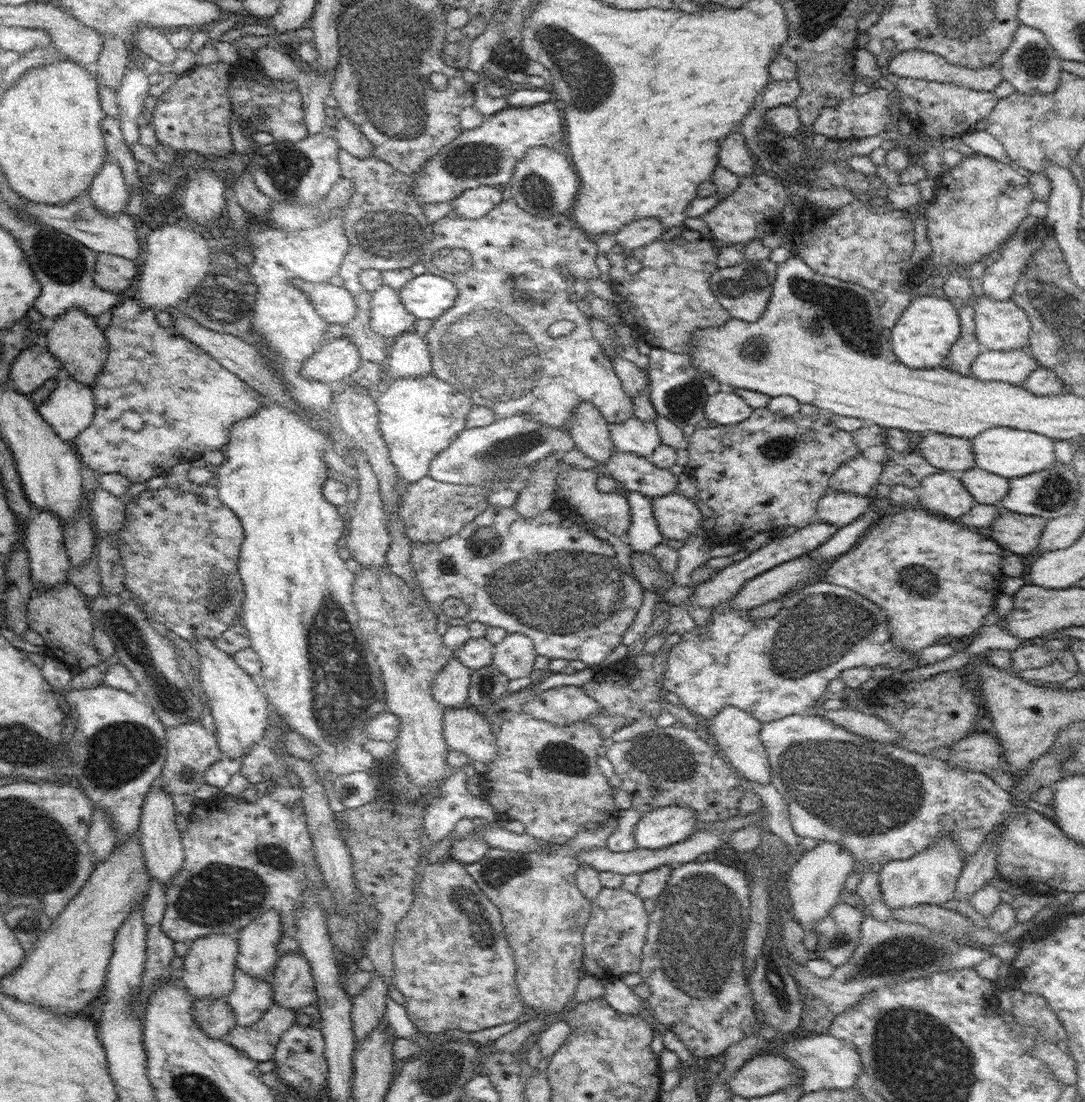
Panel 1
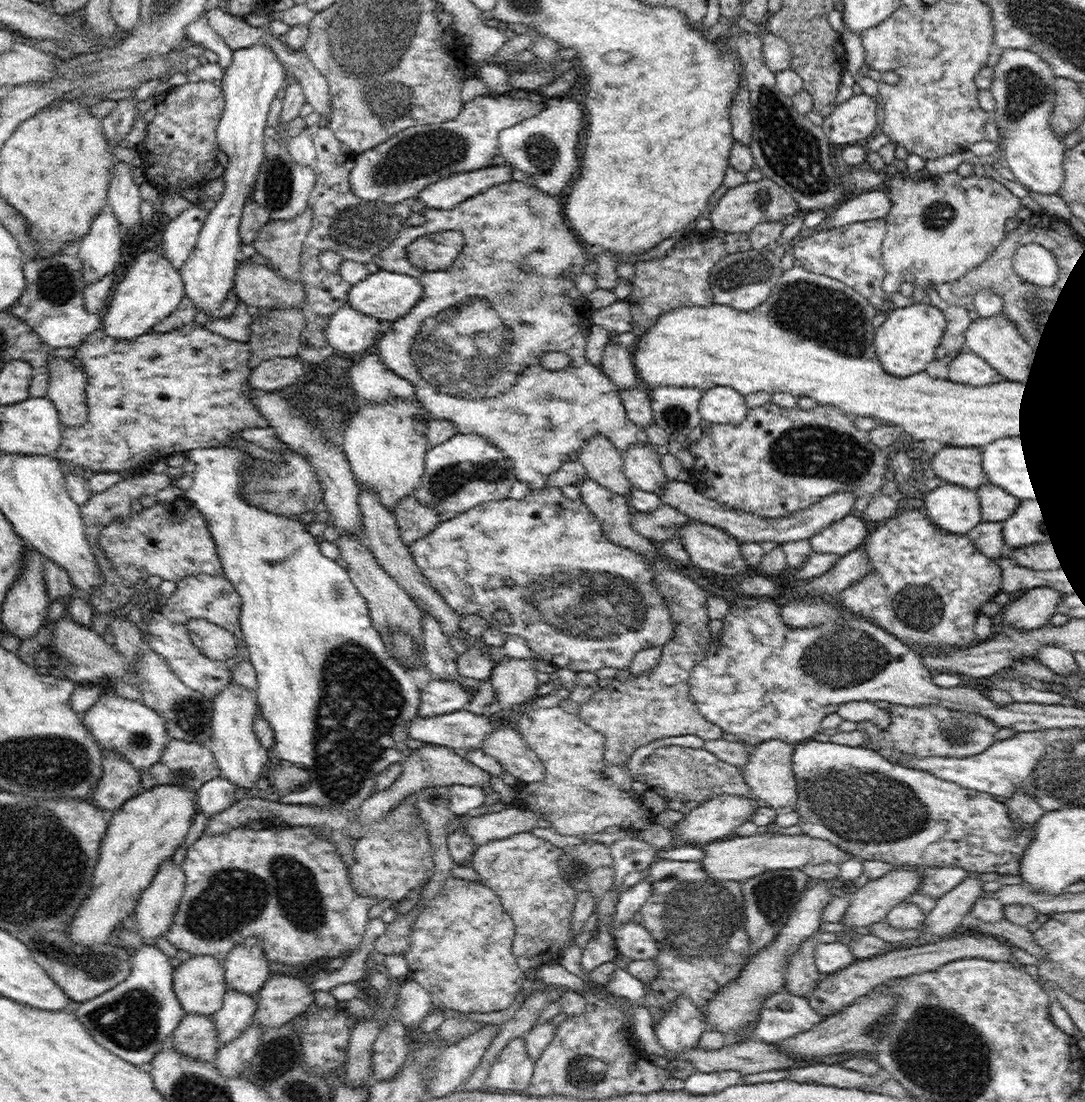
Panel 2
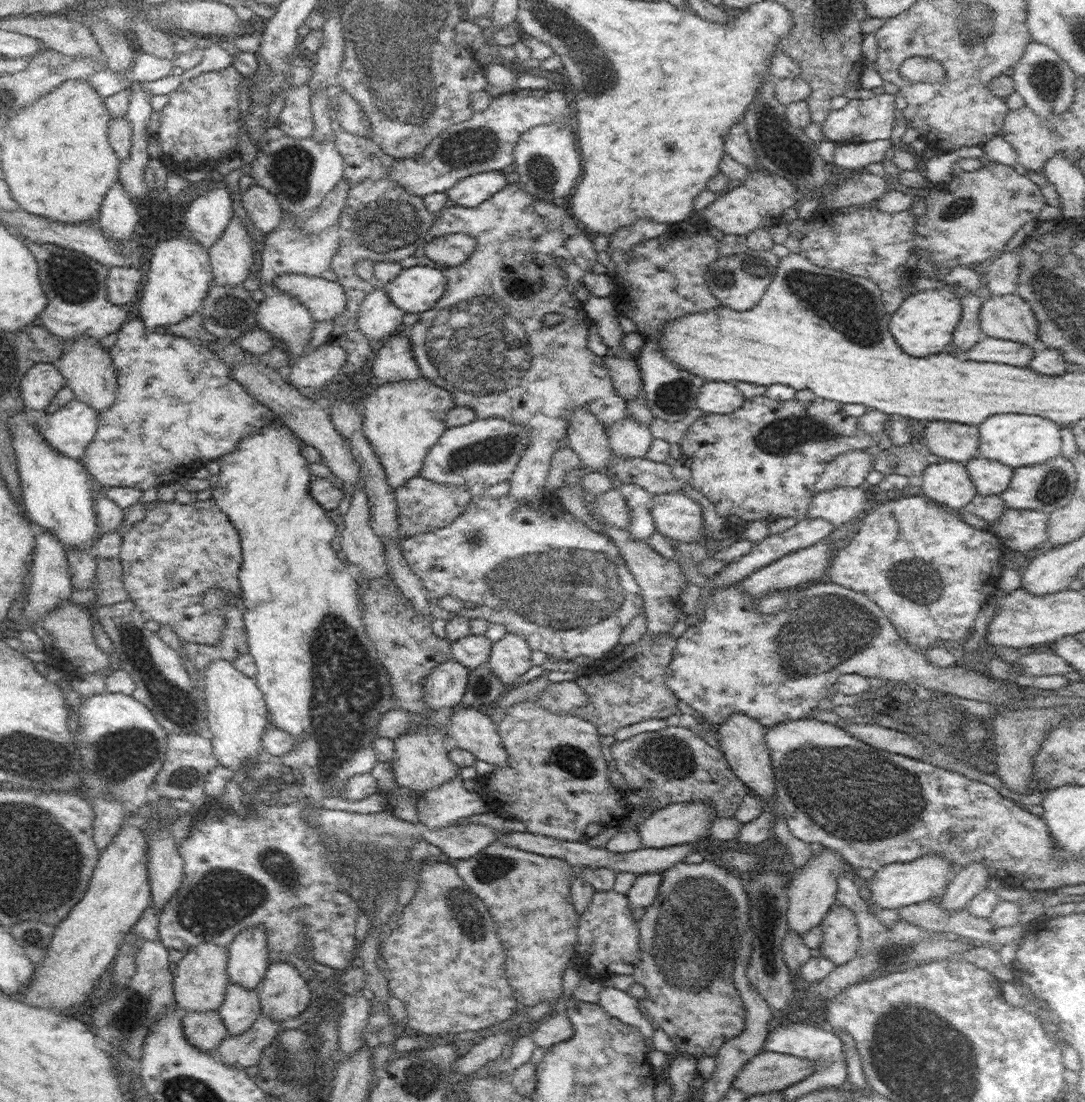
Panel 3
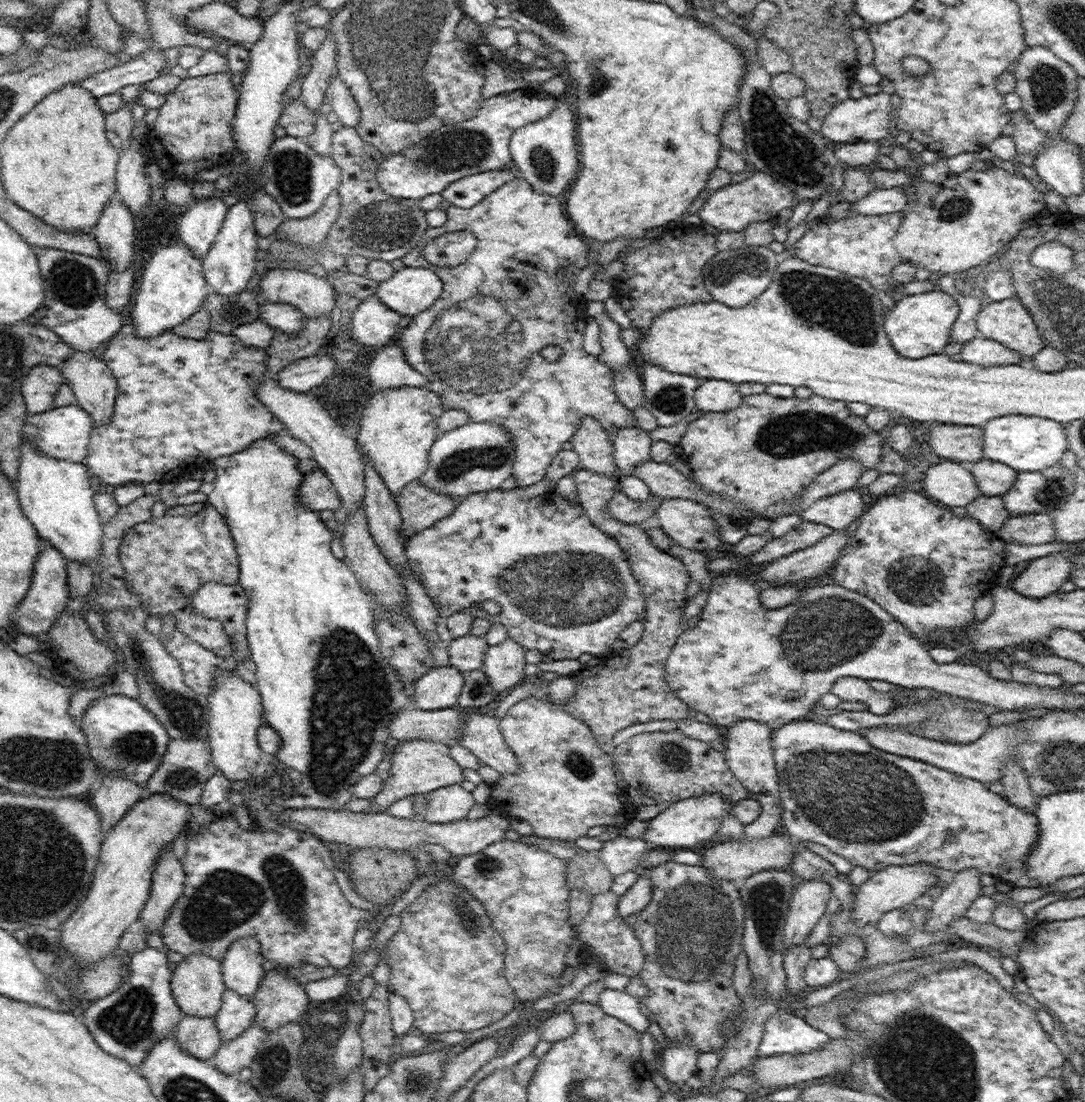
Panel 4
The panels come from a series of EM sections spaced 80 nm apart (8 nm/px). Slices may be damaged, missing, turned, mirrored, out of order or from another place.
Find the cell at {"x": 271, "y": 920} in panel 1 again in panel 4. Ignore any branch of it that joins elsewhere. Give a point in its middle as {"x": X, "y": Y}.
{"x": 243, "y": 967}

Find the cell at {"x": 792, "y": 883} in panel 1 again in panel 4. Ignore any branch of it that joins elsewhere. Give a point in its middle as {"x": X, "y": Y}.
{"x": 811, "y": 898}

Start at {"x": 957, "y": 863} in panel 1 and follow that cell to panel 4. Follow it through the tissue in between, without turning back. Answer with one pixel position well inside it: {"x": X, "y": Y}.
{"x": 890, "y": 889}

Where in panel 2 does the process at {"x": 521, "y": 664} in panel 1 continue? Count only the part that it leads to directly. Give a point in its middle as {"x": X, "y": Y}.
{"x": 516, "y": 680}

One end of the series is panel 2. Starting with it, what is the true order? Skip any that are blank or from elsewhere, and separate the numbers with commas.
2, 4, 3, 1

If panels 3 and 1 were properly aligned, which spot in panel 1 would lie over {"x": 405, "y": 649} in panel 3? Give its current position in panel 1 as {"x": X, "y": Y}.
{"x": 406, "y": 652}

